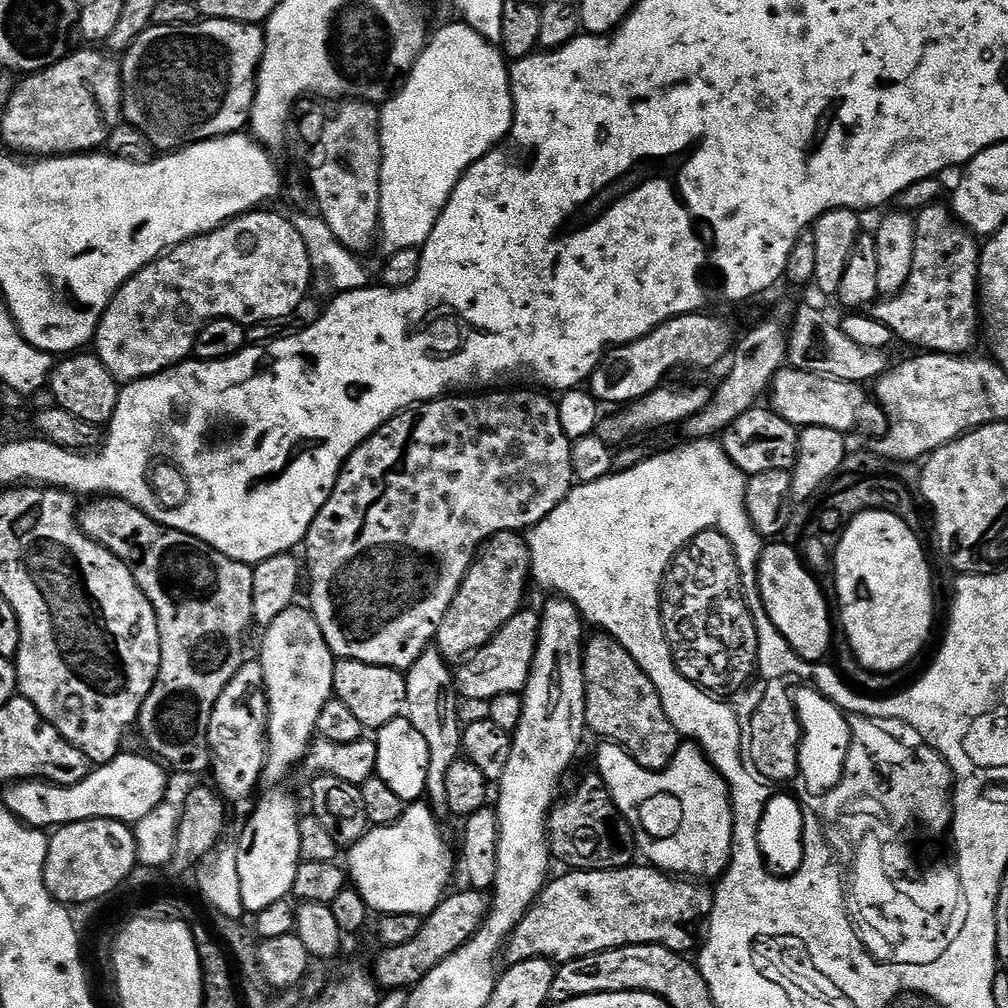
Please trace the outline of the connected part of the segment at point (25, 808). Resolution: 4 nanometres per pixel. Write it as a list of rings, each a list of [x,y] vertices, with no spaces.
[[[121,754],[115,756],[110,763],[93,767],[86,778],[77,784],[49,784],[46,780],[17,780],[3,789],[2,802],[10,810],[12,816],[17,816],[22,823],[29,828],[52,830],[61,824],[73,824],[83,820],[121,820],[123,824],[134,826],[150,810],[165,803],[168,790],[167,769],[161,761],[151,755],[127,756]]]

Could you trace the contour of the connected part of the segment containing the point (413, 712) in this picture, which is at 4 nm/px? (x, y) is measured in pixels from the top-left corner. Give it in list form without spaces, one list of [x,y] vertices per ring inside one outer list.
[[[436,648],[425,651],[406,675],[408,717],[416,726],[416,730],[420,730],[424,735],[431,748],[430,768],[442,766],[450,770],[450,766],[459,759],[463,749],[464,728],[459,720],[460,695],[456,687],[455,675],[449,663]]]

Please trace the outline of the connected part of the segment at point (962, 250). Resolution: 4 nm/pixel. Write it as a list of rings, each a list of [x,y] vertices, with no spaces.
[[[931,204],[918,214],[914,270],[908,285],[899,296],[881,299],[870,314],[890,326],[897,341],[905,340],[916,350],[963,356],[975,349],[976,327],[979,329],[982,324],[978,303],[982,248],[977,237],[956,219],[951,207],[942,205]]]

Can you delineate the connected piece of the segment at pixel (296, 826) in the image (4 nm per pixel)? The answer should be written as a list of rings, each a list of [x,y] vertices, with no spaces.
[[[272,788],[245,826],[238,842],[237,856],[241,902],[245,913],[255,914],[266,910],[266,906],[285,899],[291,893],[294,878],[302,863],[301,819],[301,813],[296,813],[291,794],[280,788]]]

